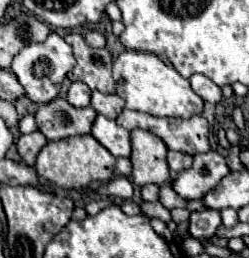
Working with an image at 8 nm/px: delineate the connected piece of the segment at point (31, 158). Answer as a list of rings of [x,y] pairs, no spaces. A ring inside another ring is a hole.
[[[33,131],[29,135],[21,135],[17,139],[17,151],[19,151],[19,157],[23,159],[23,163],[27,163],[29,167],[35,165],[35,157],[37,153],[41,151],[41,147],[47,143],[45,135],[41,131]]]

